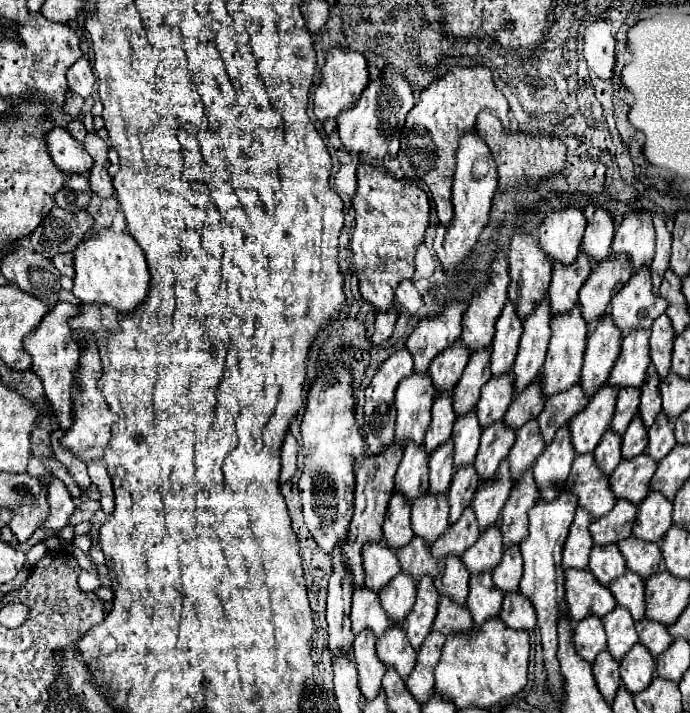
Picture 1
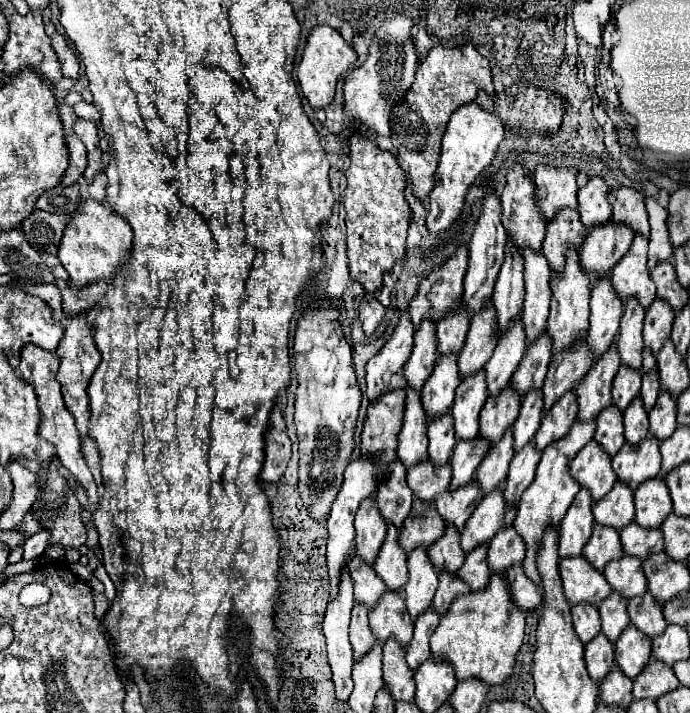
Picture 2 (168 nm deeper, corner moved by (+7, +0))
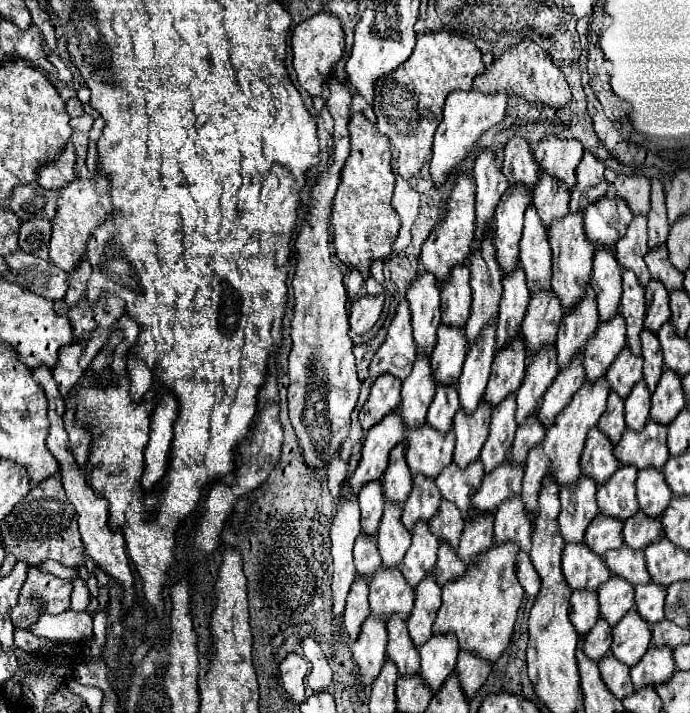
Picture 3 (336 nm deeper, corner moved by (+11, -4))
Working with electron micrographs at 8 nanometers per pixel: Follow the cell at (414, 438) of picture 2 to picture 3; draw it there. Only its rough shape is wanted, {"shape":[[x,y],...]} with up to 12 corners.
{"shape":[[417,353],[403,381],[401,417],[409,429],[425,423],[435,395],[429,357]]}

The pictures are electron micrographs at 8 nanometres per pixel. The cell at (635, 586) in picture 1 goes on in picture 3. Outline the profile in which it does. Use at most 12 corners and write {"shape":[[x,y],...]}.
{"shape":[[607,551],[611,573],[633,585],[651,581],[643,551]]}

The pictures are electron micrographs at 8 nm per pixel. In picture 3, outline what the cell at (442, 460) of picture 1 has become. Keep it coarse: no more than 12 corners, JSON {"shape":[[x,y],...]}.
{"shape":[[439,385],[427,413],[437,431],[449,431],[459,409],[457,387]]}

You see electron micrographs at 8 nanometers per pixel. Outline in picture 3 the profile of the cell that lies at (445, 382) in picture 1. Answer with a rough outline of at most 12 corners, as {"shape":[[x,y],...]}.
{"shape":[[469,267],[441,283],[441,321],[463,327],[471,309]]}

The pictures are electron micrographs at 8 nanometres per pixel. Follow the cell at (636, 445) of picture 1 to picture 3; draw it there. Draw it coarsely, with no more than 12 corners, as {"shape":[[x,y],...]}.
{"shape":[[641,379],[625,399],[625,423],[641,431],[651,409],[651,393]]}

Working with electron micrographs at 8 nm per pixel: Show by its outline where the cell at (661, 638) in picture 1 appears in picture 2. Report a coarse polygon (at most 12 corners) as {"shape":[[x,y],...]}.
{"shape":[[653,597],[627,605],[631,623],[649,639],[667,627]]}

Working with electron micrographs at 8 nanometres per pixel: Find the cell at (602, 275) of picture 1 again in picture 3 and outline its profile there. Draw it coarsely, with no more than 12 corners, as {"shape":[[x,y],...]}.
{"shape":[[617,195],[585,209],[585,233],[613,247],[633,213]]}

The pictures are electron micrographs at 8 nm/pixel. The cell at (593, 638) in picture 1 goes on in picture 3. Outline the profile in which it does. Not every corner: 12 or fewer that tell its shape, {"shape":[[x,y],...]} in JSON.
{"shape":[[571,593],[571,623],[585,635],[599,619],[597,593]]}

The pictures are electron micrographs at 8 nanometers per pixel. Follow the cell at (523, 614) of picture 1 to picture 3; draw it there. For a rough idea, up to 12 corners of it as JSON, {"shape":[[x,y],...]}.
{"shape":[[517,555],[517,577],[529,597],[539,593],[529,555]]}

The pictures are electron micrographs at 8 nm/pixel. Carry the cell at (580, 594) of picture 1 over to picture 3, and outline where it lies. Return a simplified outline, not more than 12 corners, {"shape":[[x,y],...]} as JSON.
{"shape":[[567,543],[571,589],[597,591],[611,571],[585,543]]}

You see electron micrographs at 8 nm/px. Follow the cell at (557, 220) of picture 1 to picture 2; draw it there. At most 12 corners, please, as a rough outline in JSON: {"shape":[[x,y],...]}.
{"shape":[[539,165],[535,203],[545,221],[577,209],[575,169]]}

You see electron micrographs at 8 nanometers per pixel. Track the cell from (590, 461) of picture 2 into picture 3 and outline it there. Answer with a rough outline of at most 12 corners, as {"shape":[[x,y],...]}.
{"shape":[[587,433],[581,471],[601,485],[617,471],[609,437]]}

